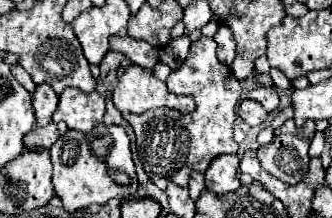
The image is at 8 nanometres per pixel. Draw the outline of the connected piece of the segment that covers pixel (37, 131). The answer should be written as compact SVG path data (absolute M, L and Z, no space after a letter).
M51 122L47 126L33 126L31 132L25 134L23 142L27 148L51 148L55 144L55 140L59 138L59 132L57 132L57 126Z

